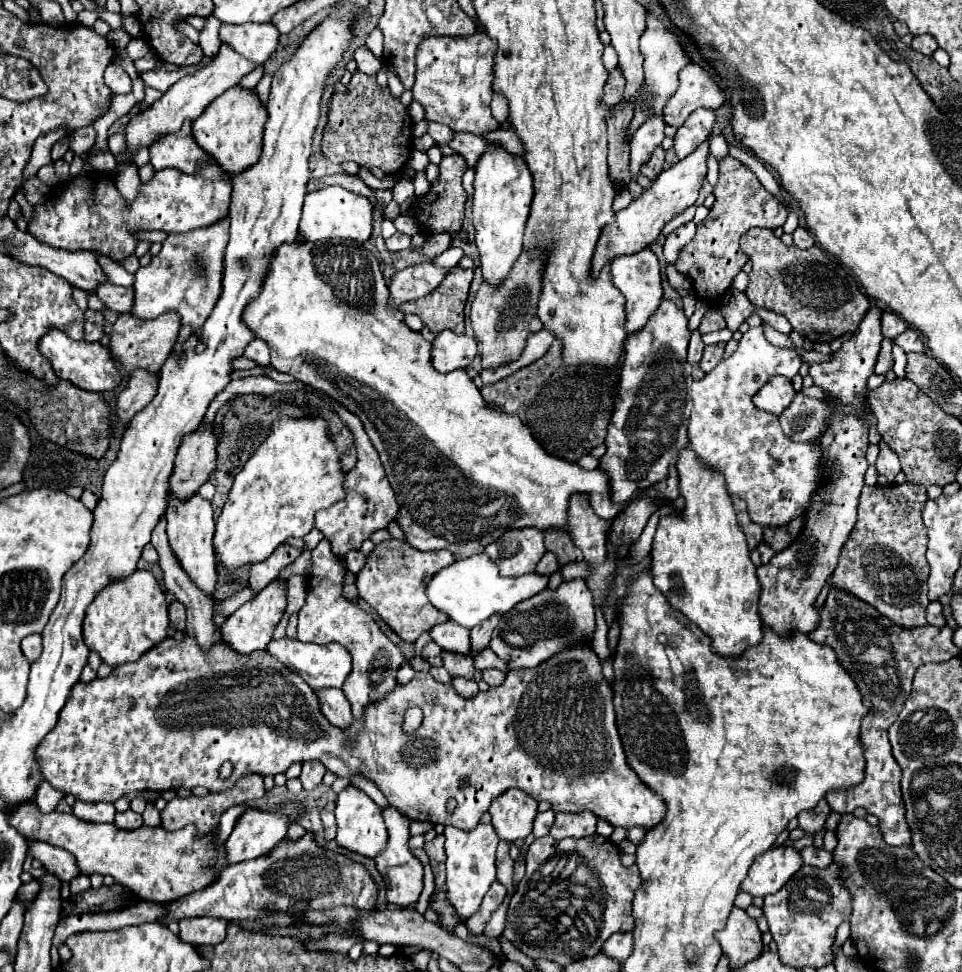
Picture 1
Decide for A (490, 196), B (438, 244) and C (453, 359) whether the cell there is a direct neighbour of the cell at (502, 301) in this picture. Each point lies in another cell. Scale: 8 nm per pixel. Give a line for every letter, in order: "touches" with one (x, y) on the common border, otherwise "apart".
A: touches (507, 276)
B: apart
C: touches (477, 343)

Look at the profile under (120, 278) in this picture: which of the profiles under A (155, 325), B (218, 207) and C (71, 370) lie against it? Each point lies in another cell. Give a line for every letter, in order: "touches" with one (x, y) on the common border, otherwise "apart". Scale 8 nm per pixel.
A: apart
B: touches (105, 255)
C: apart

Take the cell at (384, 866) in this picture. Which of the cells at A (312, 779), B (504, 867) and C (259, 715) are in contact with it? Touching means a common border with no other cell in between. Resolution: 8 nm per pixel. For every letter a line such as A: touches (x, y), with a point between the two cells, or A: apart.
A: apart
B: apart
C: touches (399, 812)

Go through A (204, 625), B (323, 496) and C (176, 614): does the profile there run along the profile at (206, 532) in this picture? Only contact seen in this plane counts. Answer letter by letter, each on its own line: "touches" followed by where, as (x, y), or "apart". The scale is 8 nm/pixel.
A: touches (180, 561)
B: touches (213, 546)
C: apart

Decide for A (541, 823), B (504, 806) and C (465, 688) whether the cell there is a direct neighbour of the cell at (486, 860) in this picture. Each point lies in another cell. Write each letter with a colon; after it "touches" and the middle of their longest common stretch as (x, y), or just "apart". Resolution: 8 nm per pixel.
A: apart
B: touches (495, 831)
C: apart

